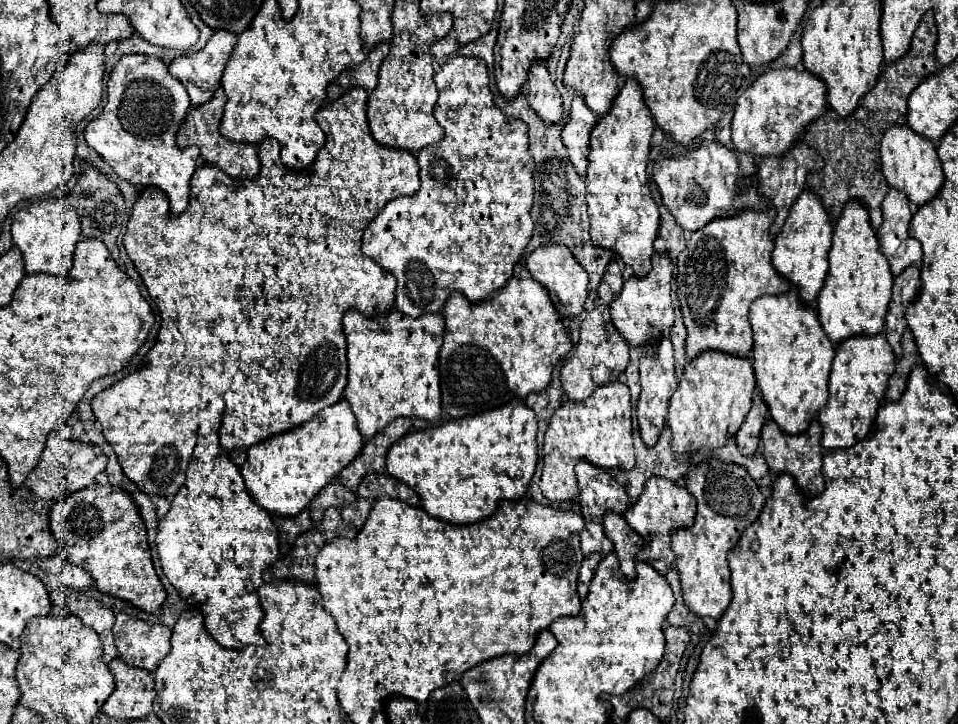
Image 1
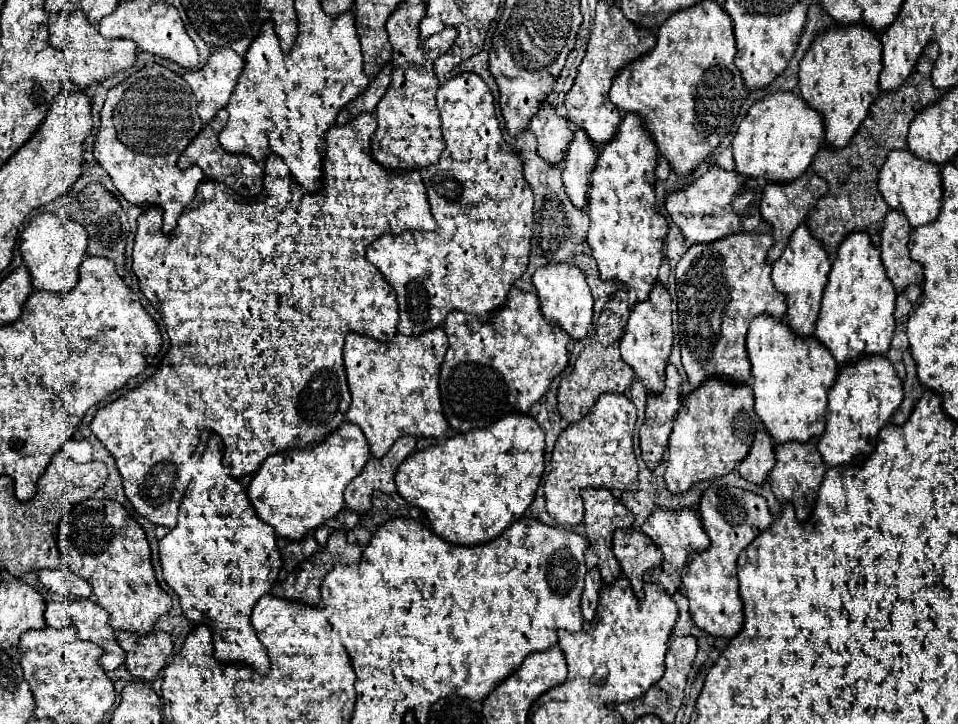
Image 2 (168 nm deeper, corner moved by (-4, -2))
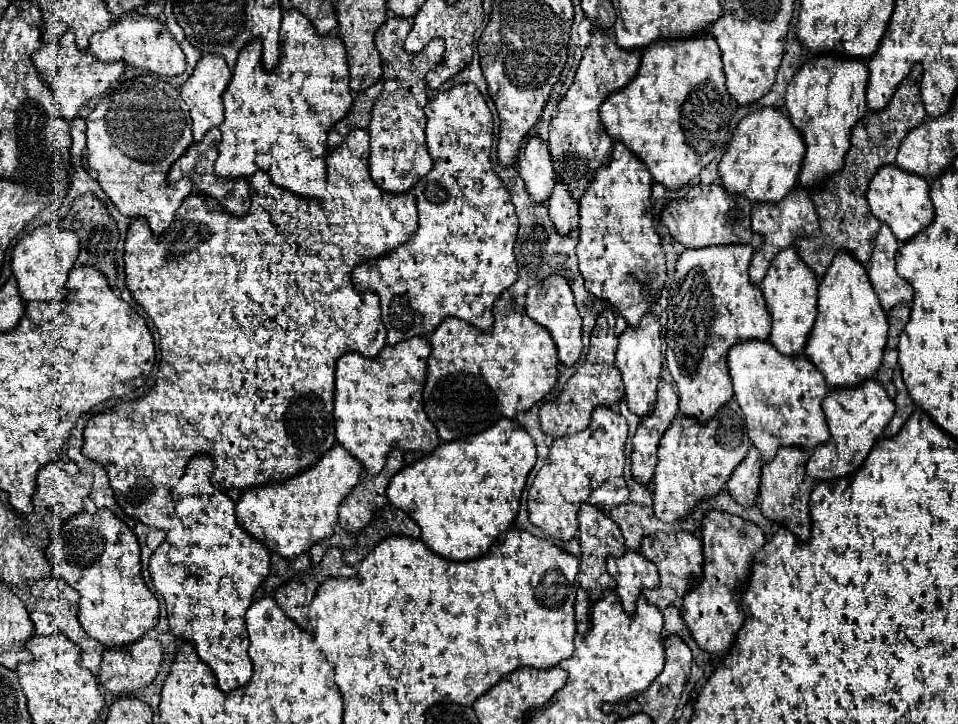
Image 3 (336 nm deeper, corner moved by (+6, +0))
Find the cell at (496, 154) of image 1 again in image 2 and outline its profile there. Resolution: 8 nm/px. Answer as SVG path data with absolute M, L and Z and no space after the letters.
M459 73L439 87L437 107L441 111L441 129L447 147L437 163L421 169L421 179L427 187L427 199L437 227L433 231L381 235L367 247L367 261L383 273L397 293L401 317L397 331L403 335L419 335L439 327L453 309L479 317L487 317L501 309L513 281L525 273L531 253L533 191L523 179L523 163L519 163L519 155L515 155L503 139L487 83L475 73Z

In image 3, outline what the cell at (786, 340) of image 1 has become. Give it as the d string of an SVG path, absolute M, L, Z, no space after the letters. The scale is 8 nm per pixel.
M741 341L729 351L727 367L731 373L735 399L745 417L747 437L753 443L753 447L759 449L763 463L769 463L779 447L803 447L811 451L817 445L829 441L829 429L821 409L821 401L829 393L829 385L807 357L781 355L769 341Z

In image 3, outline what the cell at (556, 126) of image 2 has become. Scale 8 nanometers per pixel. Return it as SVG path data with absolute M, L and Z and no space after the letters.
M529 137L523 147L523 161L519 161L519 177L525 183L529 199L533 203L545 203L555 185L553 161L549 155L549 147L539 137Z

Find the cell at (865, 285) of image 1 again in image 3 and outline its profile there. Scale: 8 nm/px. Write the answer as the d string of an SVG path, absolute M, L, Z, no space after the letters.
M837 253L819 283L819 315L809 333L805 355L823 373L831 389L853 389L873 379L887 345L887 315L869 285L865 267L849 253Z

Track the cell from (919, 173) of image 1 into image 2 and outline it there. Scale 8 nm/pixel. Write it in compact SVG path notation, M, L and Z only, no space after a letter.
M893 149L887 155L885 165L879 171L879 191L885 203L897 211L903 211L911 227L921 227L937 219L941 209L941 167L937 163L927 163L917 155L911 155L909 149Z

